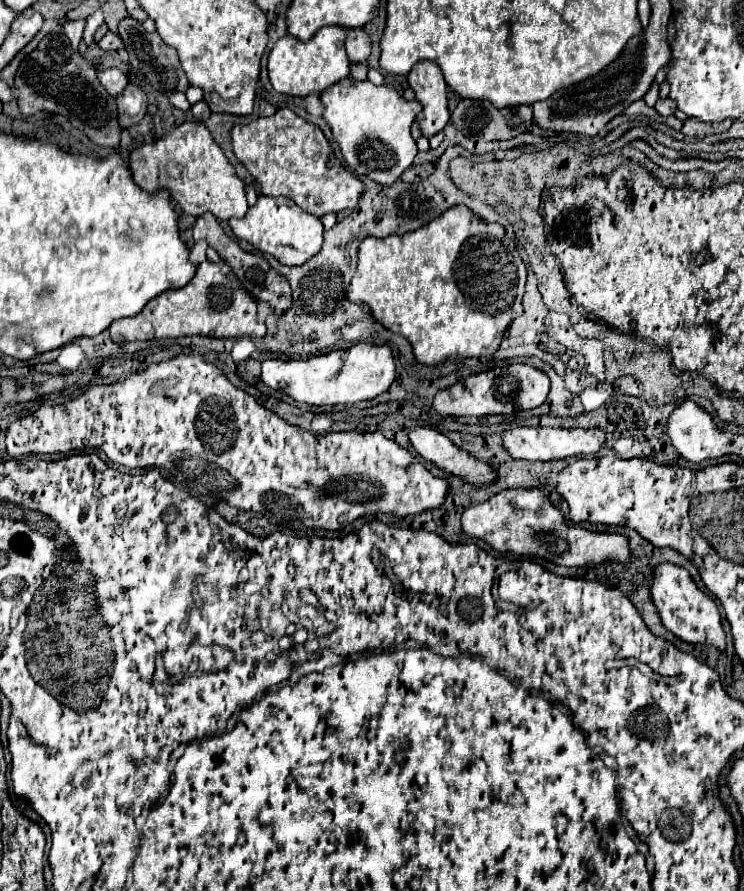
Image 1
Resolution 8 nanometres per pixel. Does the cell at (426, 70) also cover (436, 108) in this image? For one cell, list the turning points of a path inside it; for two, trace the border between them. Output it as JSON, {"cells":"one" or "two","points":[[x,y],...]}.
{"cells":"one","points":[[435,88]]}

